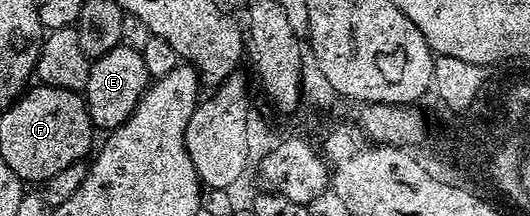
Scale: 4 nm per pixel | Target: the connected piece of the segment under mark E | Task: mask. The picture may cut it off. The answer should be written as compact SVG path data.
M124 43L117 45L107 55L96 58L90 64L87 87L83 90L85 104L89 107L89 117L98 130L117 129L131 114L151 84L147 67L143 63L141 51Z

